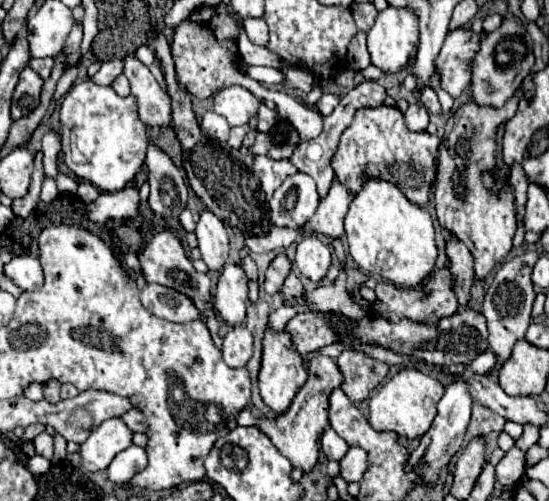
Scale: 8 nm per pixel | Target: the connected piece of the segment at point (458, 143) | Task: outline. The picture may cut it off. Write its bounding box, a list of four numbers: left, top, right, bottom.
[436,96,518,280]

